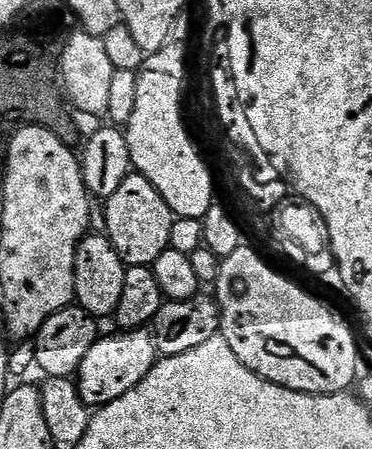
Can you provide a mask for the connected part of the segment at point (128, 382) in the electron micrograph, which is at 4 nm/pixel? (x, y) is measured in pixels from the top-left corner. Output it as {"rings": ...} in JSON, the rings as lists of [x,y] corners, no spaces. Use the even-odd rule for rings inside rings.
{"rings":[[[149,329],[124,330],[99,337],[92,348],[88,348],[88,356],[84,356],[84,364],[80,364],[76,375],[78,391],[86,405],[91,408],[107,406],[112,400],[120,400],[124,392],[132,392],[159,360],[158,345]]]}

